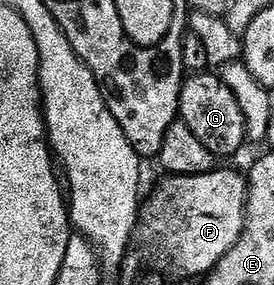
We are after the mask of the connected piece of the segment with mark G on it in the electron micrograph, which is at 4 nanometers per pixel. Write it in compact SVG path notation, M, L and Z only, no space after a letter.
M192 72L185 77L184 87L180 90L178 118L179 121L186 124L186 128L190 128L190 132L194 132L194 136L198 136L198 140L202 140L202 144L206 144L206 148L210 148L210 152L215 154L217 159L224 160L224 158L230 157L231 154L238 153L248 142L246 116L242 112L238 100L234 100L234 92L230 92L230 88L226 88L226 84L220 79L219 73Z

